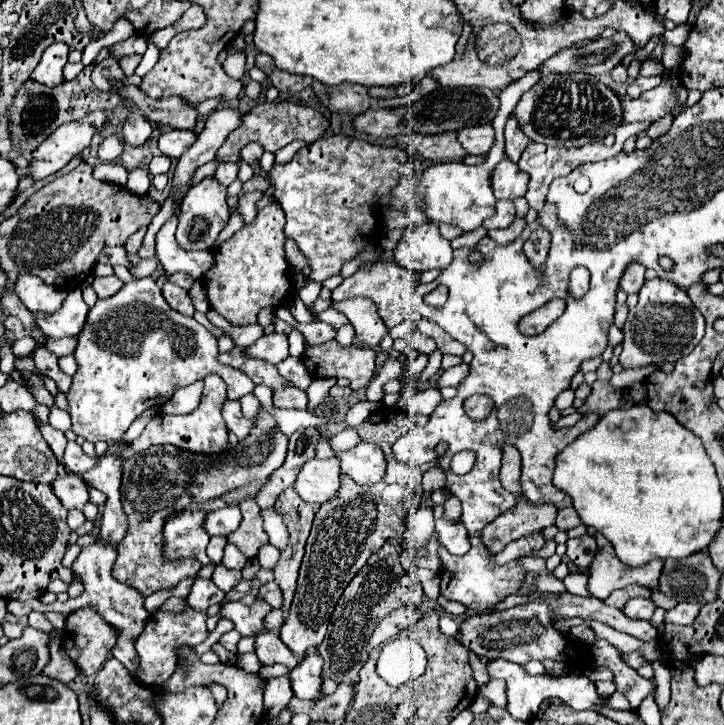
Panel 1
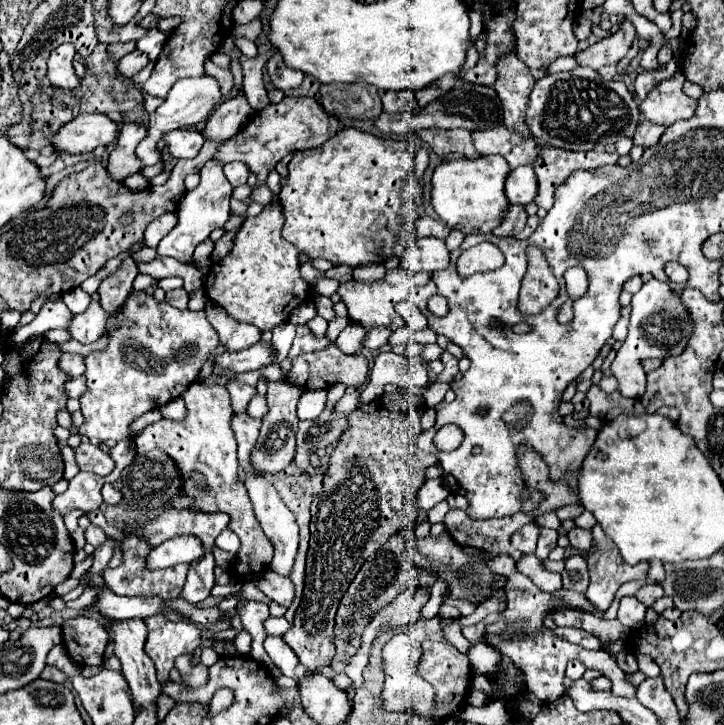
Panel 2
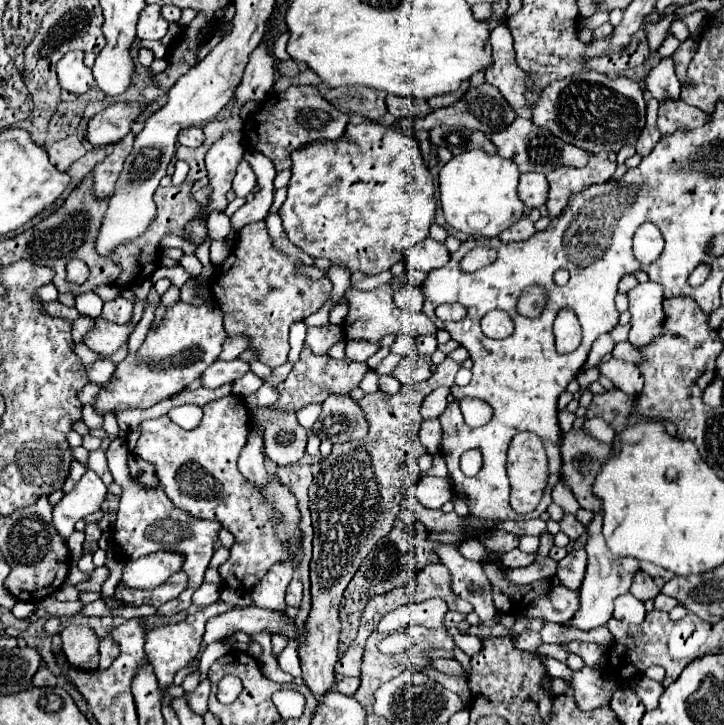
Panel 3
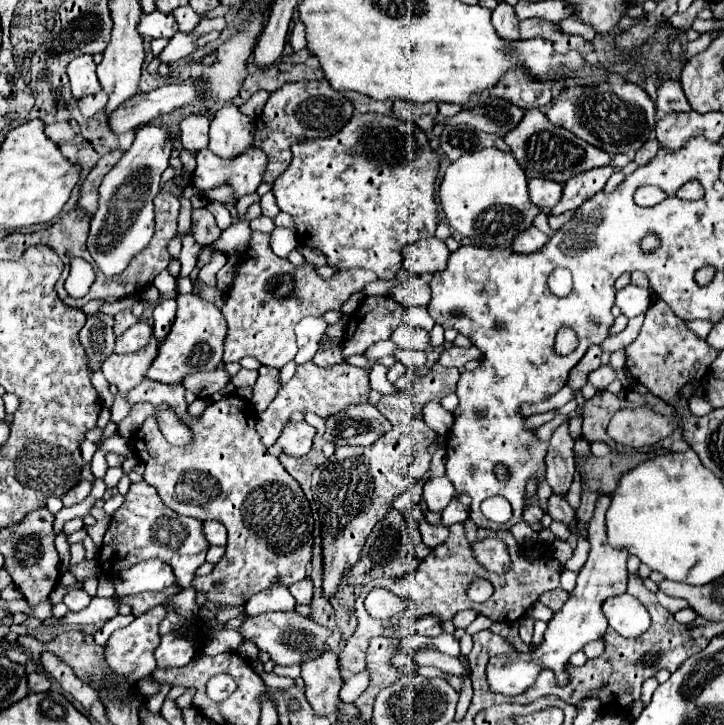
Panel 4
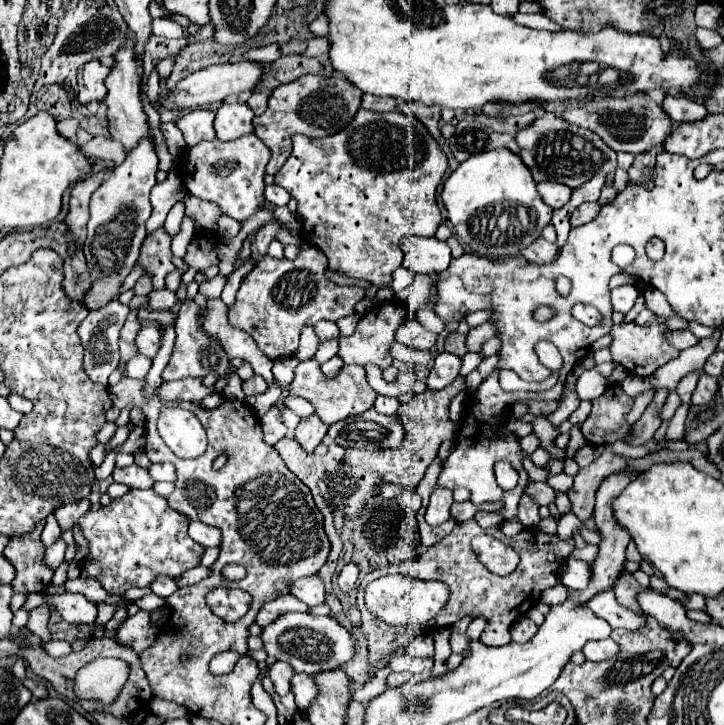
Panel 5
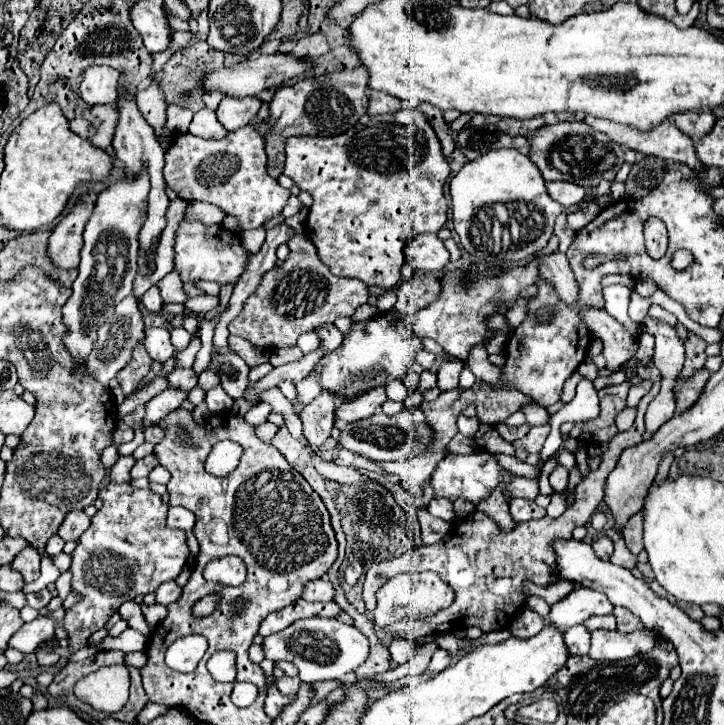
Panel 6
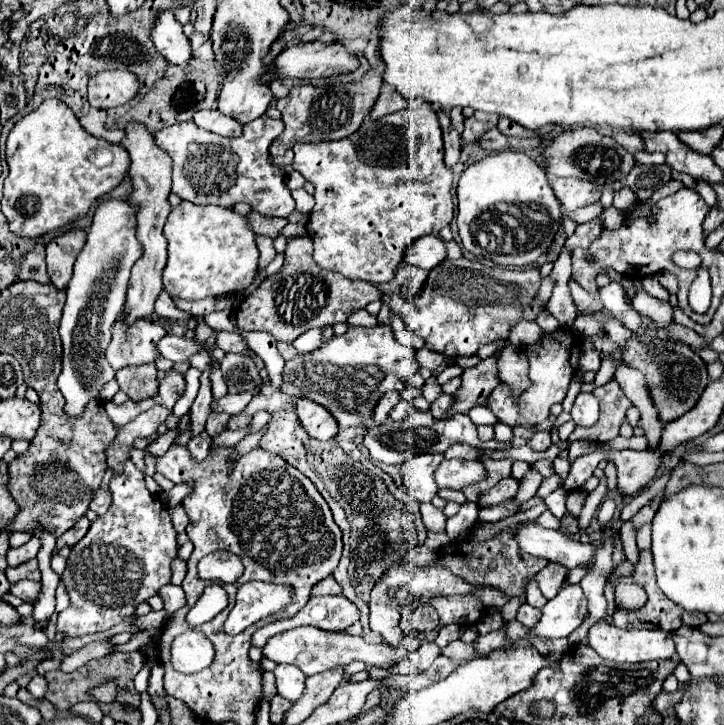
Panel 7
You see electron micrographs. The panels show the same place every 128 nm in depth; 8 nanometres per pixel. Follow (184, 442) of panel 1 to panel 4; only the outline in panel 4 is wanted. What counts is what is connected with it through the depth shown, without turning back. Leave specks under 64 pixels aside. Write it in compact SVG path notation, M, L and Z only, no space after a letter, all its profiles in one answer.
M142 380L126 398L130 404L168 404L194 434L190 446L172 446L162 436L158 420L148 416L132 438L134 450L146 466L144 480L158 490L168 508L202 522L218 520L228 530L224 558L208 576L194 578L192 582L194 590L206 592L206 608L212 610L222 604L244 606L252 594L276 582L288 586L304 580L312 560L314 520L310 504L298 482L260 442L254 428L256 414L252 402L240 396L226 396L212 402L202 418L190 418L186 412L184 388L180 384L162 384L154 380Z

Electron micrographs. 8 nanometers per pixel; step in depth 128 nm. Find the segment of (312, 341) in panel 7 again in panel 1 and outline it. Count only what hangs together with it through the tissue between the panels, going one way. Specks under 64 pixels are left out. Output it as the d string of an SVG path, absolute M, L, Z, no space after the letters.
M328 308L328 310L320 312L320 314L318 314L318 320L322 320L322 322L330 324L330 326L332 326L332 328L336 328L336 330L348 322L348 320L344 320L344 316L340 316L340 312L336 312L334 308Z

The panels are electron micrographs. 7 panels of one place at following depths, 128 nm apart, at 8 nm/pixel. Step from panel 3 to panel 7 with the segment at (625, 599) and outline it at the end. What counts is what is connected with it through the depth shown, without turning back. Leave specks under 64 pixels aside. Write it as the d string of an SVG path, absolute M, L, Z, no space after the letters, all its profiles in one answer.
M578 584L562 586L560 592L542 608L544 616L530 632L546 638L564 638L582 624L588 612L586 608L588 600Z

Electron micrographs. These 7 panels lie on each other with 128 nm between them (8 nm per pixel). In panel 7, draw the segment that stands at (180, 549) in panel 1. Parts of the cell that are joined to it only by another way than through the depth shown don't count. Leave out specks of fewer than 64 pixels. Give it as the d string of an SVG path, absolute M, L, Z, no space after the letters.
M166 584L164 588L160 588L158 596L164 600L164 610L168 614L176 612L178 608L182 608L186 604L186 594L182 590L182 586L174 586L174 584Z

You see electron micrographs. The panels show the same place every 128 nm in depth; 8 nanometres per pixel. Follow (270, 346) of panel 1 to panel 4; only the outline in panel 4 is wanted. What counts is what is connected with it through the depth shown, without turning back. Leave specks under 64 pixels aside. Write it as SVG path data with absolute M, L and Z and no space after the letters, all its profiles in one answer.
M224 368L208 370L208 372L196 372L188 376L182 386L190 392L194 392L198 398L208 398L214 392L220 392L230 382L230 374Z

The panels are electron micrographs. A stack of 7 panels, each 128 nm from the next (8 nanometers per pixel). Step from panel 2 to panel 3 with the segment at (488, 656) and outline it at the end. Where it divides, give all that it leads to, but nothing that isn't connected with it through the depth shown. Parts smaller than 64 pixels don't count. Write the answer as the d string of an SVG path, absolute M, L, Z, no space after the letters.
M450 628L448 634L456 640L456 646L468 654L468 656L476 656L476 652L480 652L480 638L470 636L470 634L460 634L458 628Z

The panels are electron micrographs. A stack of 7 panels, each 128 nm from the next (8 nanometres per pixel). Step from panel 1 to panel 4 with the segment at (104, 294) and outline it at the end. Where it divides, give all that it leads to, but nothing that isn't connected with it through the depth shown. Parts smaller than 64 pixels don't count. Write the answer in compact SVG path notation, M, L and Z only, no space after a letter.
M122 310L114 316L114 334L122 334L124 328L128 328L130 324L136 324L138 318L130 312L130 310Z

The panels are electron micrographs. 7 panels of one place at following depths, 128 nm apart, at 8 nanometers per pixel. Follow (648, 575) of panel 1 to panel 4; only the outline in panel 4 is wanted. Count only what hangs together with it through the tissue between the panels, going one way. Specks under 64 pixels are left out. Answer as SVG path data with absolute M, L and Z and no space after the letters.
M600 496L596 500L596 508L594 508L594 516L588 522L588 542L590 542L590 556L588 562L584 564L584 568L578 572L578 582L576 588L570 592L568 602L564 604L564 608L554 614L554 618L548 622L546 634L544 634L544 642L542 646L538 646L536 650L532 650L532 654L524 654L524 652L512 652L512 654L502 654L496 656L488 662L488 684L494 692L500 694L508 694L508 696L516 696L526 692L536 676L542 670L552 670L557 676L561 675L561 683L565 685L566 678L565 665L570 656L578 650L582 650L588 642L600 640L608 628L608 620L602 614L602 604L604 600L624 594L626 586L628 586L628 570L626 570L626 560L628 560L628 552L624 550L616 550L608 544L606 540L606 528L604 528L604 514L610 506L610 496Z

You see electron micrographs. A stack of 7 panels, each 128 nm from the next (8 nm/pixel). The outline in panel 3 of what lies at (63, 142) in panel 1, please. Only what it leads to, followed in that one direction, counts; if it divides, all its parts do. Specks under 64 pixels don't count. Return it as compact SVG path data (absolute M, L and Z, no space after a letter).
M112 104L88 120L84 140L88 140L96 148L116 144L124 138L124 134L130 132L132 122L142 112L144 106L140 104Z

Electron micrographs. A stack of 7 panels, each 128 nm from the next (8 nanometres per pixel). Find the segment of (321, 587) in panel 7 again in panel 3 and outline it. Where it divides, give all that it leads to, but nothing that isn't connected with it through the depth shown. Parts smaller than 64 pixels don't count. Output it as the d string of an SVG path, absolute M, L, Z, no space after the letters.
M292 580L286 588L286 604L298 606L300 600L302 600L302 584L300 584L300 580Z

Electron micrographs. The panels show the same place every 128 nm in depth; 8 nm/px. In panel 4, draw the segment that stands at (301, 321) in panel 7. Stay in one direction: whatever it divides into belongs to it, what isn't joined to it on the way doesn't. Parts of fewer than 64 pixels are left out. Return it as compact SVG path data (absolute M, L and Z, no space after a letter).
M252 232L246 256L238 264L222 306L222 314L228 322L222 360L228 364L252 356L264 366L282 368L286 362L294 360L298 352L294 326L304 316L322 316L328 310L340 310L352 292L362 290L374 280L376 274L368 270L342 270L332 278L322 278L312 264L294 268L288 260L278 258L270 250L268 234Z

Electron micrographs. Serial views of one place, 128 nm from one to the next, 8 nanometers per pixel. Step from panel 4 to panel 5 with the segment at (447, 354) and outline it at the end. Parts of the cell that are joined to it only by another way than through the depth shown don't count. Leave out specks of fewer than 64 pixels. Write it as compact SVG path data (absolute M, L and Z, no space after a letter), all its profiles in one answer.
M454 332L454 336L450 336L450 342L446 342L446 352L452 352L456 356L464 356L466 354L466 346L464 346L464 334Z

